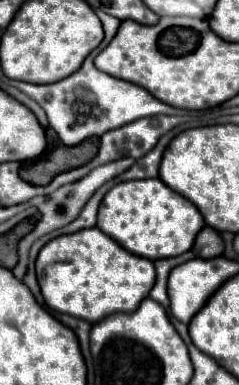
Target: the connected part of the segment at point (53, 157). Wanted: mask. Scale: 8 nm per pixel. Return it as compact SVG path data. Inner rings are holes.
M91 137L75 147L67 147L67 145L59 145L53 151L49 151L45 157L37 159L37 161L29 161L23 163L19 175L27 181L27 183L35 183L35 185L47 185L55 175L81 167L85 163L89 163L99 149L99 139Z

